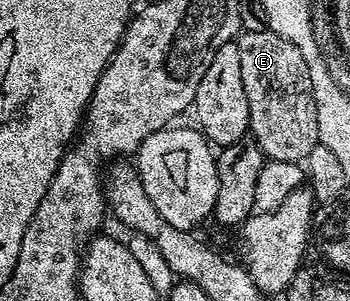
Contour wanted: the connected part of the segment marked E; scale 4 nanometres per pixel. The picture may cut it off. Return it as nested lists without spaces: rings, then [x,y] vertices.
[[[268,29],[259,31],[244,30],[235,41],[239,51],[242,68],[243,87],[247,94],[249,127],[252,140],[264,151],[268,160],[277,162],[304,162],[314,147],[320,144],[318,139],[318,112],[315,111],[314,89],[311,87],[311,75],[306,59],[299,49],[289,40],[275,35]]]

